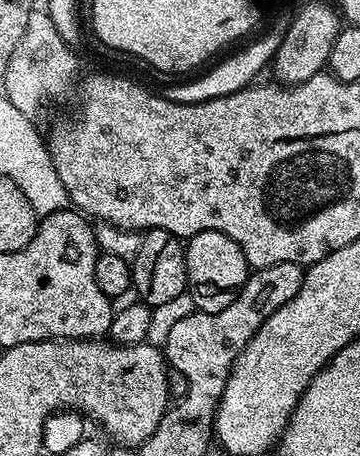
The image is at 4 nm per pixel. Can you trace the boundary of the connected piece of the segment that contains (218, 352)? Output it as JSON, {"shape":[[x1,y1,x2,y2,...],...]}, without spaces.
{"shape":[[277,263,257,268,228,309,220,309,220,313,195,310,193,315,184,317,184,321,179,321,168,332,164,354,167,364,187,378,185,402,195,403,210,412,217,408,230,376,230,366,236,357,240,357,248,341,252,341,256,329,260,329,260,325,264,325,264,321,272,317,284,301,292,301,292,297,296,297,303,274,303,268,297,263]]}

